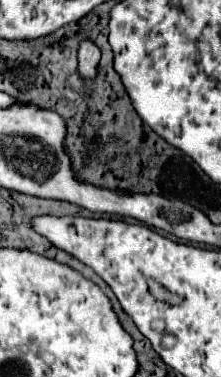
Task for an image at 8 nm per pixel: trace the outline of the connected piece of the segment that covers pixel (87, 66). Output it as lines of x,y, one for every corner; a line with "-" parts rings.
85,38
79,44
79,72
83,74
83,78
91,78
91,74
95,74
99,58
101,58
99,48
95,48
95,44
89,38

